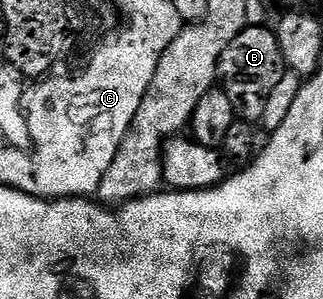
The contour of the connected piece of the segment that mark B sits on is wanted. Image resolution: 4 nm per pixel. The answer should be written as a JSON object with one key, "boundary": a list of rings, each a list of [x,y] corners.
{"boundary":[[[250,24],[227,46],[219,59],[217,79],[219,87],[231,99],[234,118],[238,121],[260,122],[267,108],[271,91],[278,86],[280,77],[287,72],[285,60],[279,51],[277,34],[272,28]]]}

